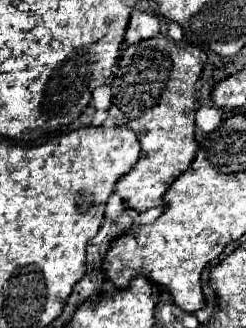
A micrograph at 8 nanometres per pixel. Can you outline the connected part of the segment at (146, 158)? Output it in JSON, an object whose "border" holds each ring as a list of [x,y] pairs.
{"border":[[[158,33],[152,39],[130,45],[116,67],[108,85],[112,87],[112,105],[108,115],[118,127],[132,129],[142,145],[138,163],[116,183],[116,193],[122,201],[142,213],[150,207],[164,209],[164,193],[174,179],[186,171],[196,155],[194,139],[194,83],[202,73],[206,53],[196,47],[184,47],[170,41],[166,33]]]}

